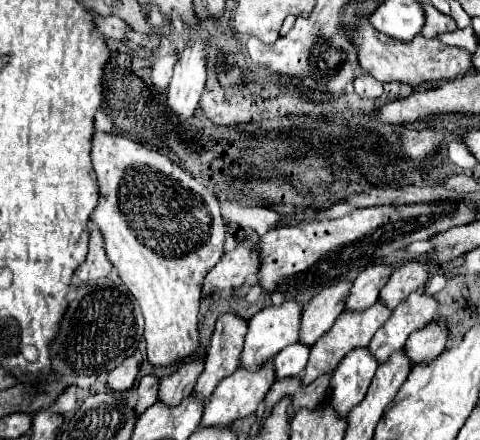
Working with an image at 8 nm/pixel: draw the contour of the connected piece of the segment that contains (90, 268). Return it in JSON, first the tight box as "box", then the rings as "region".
{"box":[75,227,113,281],"region":[[[91,227],[91,249],[87,253],[85,263],[75,271],[75,275],[81,281],[97,281],[101,277],[107,277],[111,273],[113,265],[105,255],[105,243],[103,235],[97,227]]]}

